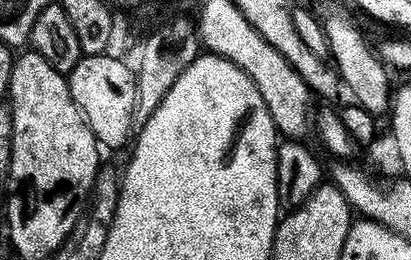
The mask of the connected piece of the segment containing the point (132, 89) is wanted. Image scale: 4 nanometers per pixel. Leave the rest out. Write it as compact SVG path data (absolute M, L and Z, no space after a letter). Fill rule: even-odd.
M81 55L78 66L67 73L70 94L90 130L105 149L120 148L127 142L128 132L133 131L132 115L136 105L136 73L112 55Z

